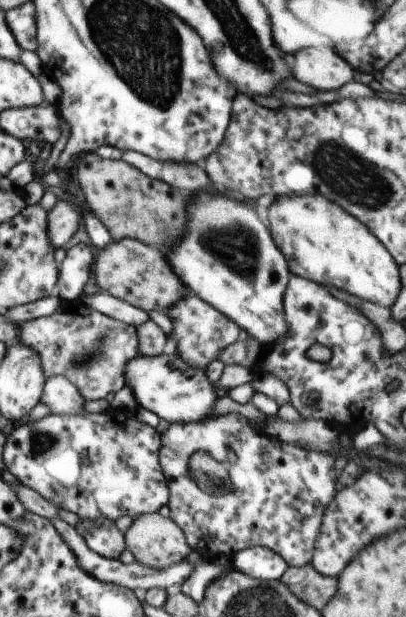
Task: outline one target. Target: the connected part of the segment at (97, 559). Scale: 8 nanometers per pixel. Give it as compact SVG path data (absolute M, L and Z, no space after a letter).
M61 518L50 519L50 521L54 523L55 529L58 529L65 541L70 544L71 551L73 551L75 557L77 557L79 567L81 567L85 573L88 573L91 577L95 577L95 579L98 579L103 583L123 585L138 593L146 592L153 588L165 589L168 593L170 593L179 590L179 587L187 581L187 577L191 575L191 572L194 569L193 565L191 565L191 563L189 563L186 559L166 569L155 569L153 567L143 565L137 560L131 564L123 564L120 560L106 558L98 553L95 553L95 551L91 551L91 549L87 547L85 539L83 539L83 537L79 535L77 529L75 529L75 526L69 525Z

